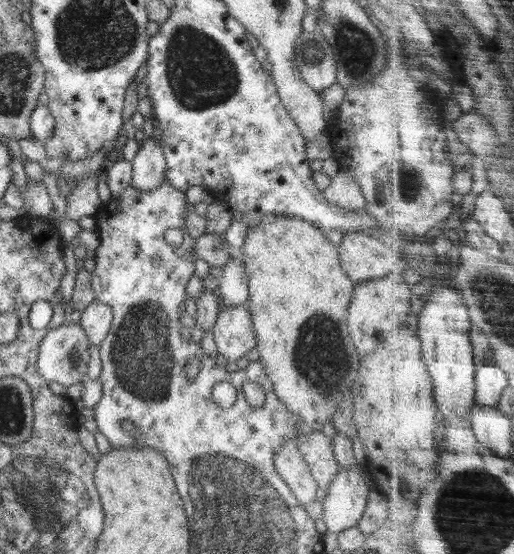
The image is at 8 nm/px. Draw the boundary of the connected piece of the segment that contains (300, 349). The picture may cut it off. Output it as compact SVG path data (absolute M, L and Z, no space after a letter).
M268 216L260 224L256 224L254 228L248 227L245 240L246 242L241 246L241 252L244 254L242 262L248 275L249 298L246 305L249 307L251 314L252 330L254 330L256 336L255 348L260 355L259 360L264 364L264 372L270 378L278 400L283 402L290 412L294 412L303 424L310 426L314 431L320 431L324 424L328 423L334 414L338 412L338 408L343 405L344 398L351 394L353 384L356 382L356 376L358 376L362 356L354 348L354 342L348 336L347 322L344 322L346 316L348 316L348 306L350 306L350 298L352 298L355 283L343 271L338 251L334 244L329 239L326 239L325 232L307 221L282 216Z

